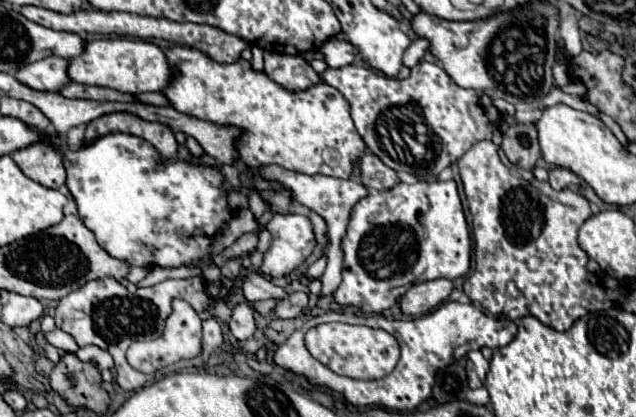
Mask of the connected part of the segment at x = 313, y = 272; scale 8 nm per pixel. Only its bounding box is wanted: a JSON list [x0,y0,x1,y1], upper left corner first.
[305,257,327,279]

